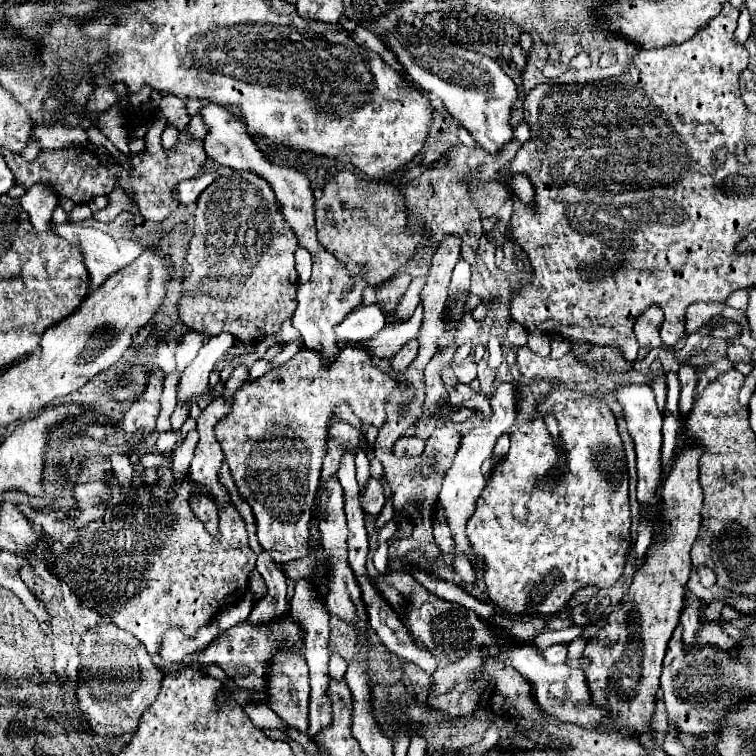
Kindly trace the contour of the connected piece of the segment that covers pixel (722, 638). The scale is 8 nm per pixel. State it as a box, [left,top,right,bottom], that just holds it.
[696,624,736,648]

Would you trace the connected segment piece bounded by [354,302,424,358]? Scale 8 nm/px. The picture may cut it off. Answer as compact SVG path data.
M420 302L408 322L398 322L392 327L386 326L374 338L368 338L354 346L366 348L366 350L370 350L370 354L380 356L380 358L392 358L410 338L414 338L418 334L420 326L422 326L422 318L424 318L424 306Z

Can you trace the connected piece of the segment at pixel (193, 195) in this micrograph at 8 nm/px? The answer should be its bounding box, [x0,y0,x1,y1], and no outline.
[174,174,216,204]

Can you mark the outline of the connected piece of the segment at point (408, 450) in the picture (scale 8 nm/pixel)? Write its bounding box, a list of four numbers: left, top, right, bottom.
[392,436,424,456]

